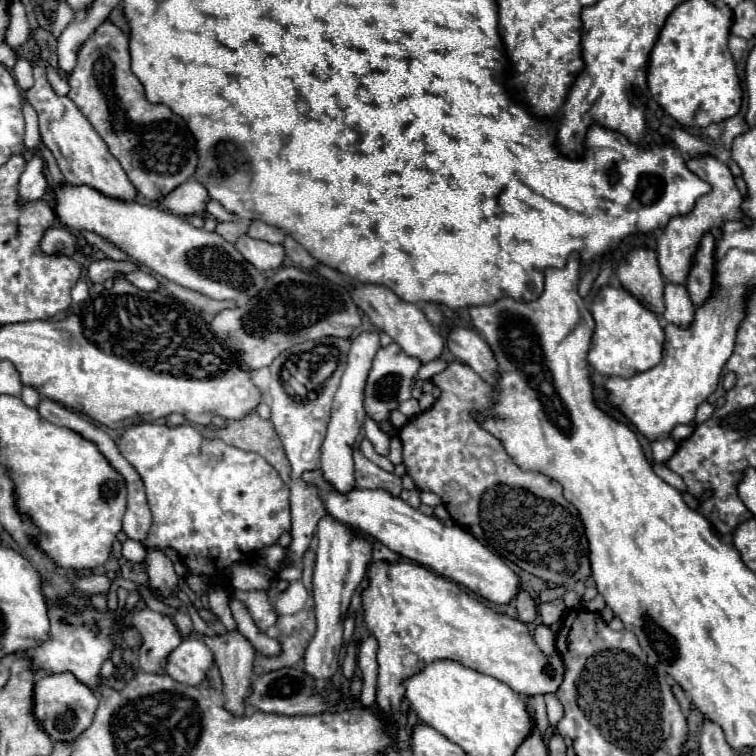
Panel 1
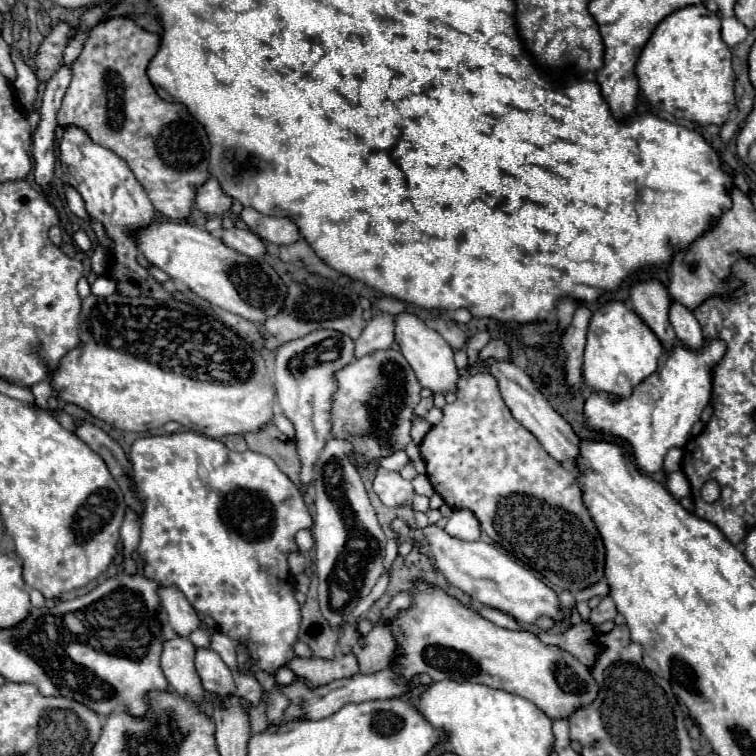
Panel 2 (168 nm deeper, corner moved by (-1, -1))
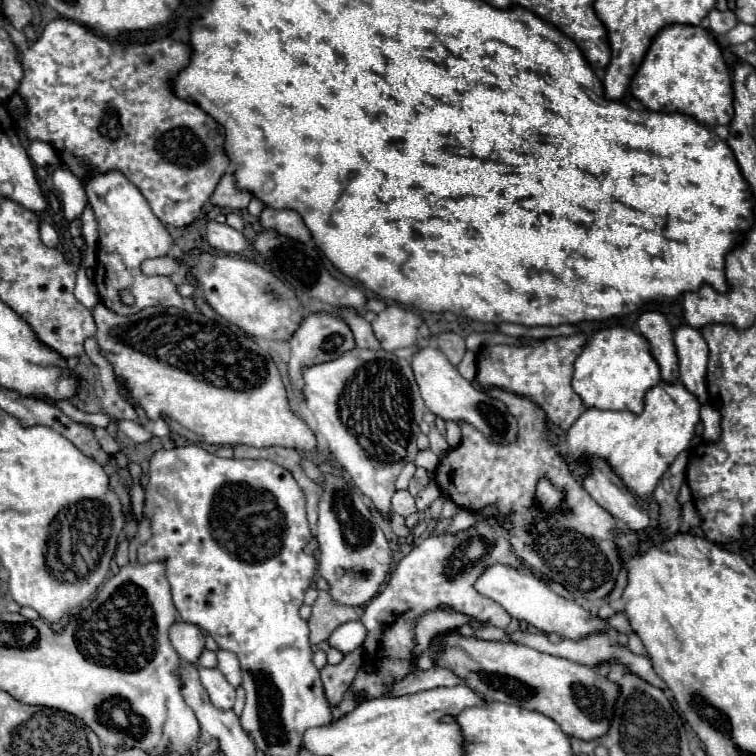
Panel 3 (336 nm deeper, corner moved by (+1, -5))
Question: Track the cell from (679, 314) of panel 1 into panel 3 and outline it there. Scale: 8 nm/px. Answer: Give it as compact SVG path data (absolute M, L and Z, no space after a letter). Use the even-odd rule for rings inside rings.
M683 325L675 331L675 347L679 355L681 377L679 381L685 389L697 397L701 405L707 405L707 385L705 385L705 371L707 371L707 343L701 331Z

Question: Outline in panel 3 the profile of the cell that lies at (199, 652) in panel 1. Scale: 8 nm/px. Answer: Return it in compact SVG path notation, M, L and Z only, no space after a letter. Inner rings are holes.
M199 669L199 679L201 685L205 687L211 703L221 709L221 711L229 711L235 703L235 687L223 677L223 673L219 669Z

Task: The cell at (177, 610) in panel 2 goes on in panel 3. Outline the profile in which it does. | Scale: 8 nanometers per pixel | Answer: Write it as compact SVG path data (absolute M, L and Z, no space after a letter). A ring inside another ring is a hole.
M175 623L171 627L171 645L179 653L183 663L197 665L203 649L205 649L205 635L201 633L199 627L189 625L189 623Z

